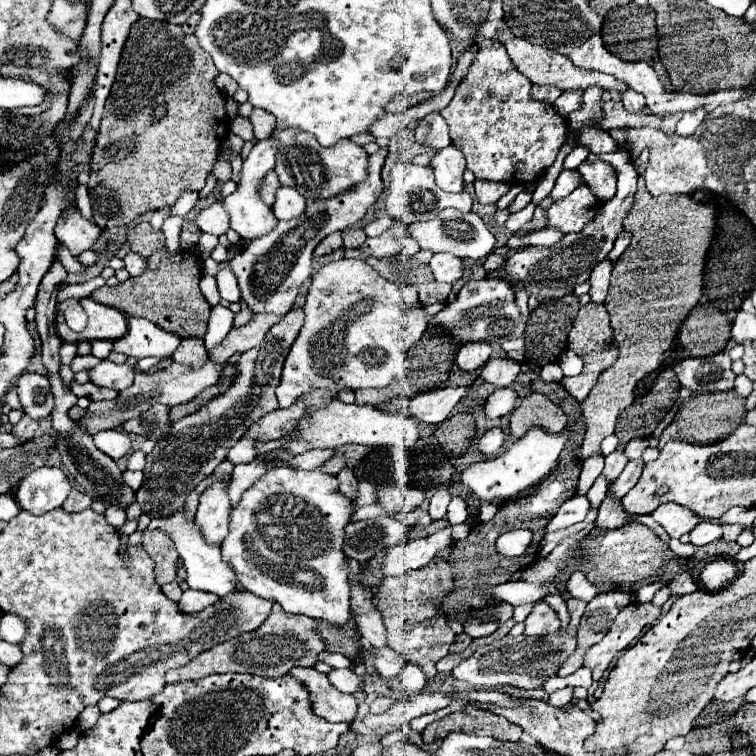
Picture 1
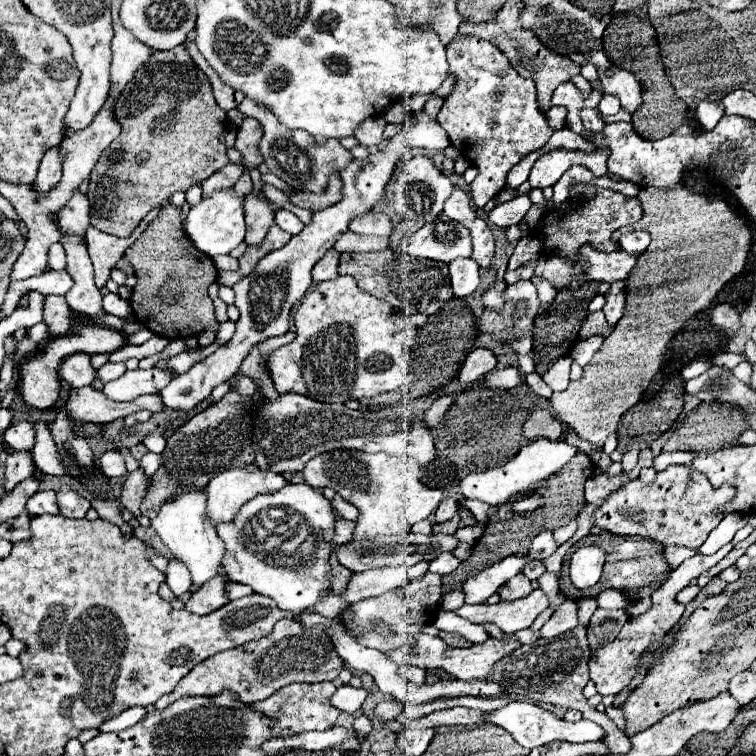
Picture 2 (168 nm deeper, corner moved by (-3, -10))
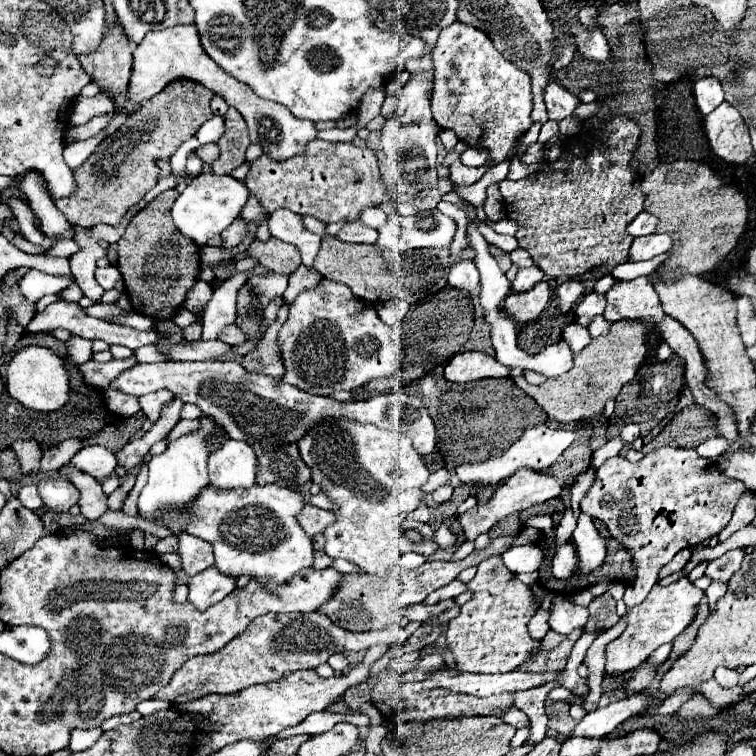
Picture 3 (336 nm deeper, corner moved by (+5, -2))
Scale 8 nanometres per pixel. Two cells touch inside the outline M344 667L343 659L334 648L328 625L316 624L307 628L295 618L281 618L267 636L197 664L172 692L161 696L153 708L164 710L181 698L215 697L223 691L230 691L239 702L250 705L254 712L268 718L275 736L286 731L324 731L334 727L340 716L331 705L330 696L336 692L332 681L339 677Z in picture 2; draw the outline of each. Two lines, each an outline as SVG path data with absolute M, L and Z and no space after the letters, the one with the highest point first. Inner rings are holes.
M281 618L267 636L218 653L197 664L172 692L161 696L153 708L164 710L181 698L215 697L223 691L230 691L242 704L253 705L266 700L288 684L333 681L344 667L343 659L334 648L328 625L316 624L307 628L295 618Z
M332 681L318 683L293 683L280 688L266 700L250 705L254 712L265 716L271 722L271 730L275 736L292 731L292 733L304 733L310 731L324 731L337 721L340 712L330 703L330 696L336 692Z

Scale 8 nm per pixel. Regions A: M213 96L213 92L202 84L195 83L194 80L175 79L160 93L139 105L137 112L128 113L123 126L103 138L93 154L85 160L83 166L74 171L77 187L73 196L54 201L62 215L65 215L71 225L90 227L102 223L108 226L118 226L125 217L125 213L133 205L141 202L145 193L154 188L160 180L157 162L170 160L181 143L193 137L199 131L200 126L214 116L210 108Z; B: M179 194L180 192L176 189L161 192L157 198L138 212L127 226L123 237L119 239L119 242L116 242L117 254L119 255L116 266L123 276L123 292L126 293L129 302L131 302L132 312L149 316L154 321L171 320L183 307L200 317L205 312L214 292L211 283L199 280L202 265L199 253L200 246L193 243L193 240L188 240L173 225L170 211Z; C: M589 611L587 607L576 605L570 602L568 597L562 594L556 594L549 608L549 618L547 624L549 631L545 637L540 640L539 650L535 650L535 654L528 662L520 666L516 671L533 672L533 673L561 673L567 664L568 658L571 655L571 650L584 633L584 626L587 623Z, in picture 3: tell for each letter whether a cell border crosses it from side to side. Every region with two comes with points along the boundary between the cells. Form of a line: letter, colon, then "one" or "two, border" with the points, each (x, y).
A: one
B: two, border (199, 280), (186, 294), (184, 306)
C: two, border (583, 628), (576, 627), (568, 633), (559, 633), (549, 629)

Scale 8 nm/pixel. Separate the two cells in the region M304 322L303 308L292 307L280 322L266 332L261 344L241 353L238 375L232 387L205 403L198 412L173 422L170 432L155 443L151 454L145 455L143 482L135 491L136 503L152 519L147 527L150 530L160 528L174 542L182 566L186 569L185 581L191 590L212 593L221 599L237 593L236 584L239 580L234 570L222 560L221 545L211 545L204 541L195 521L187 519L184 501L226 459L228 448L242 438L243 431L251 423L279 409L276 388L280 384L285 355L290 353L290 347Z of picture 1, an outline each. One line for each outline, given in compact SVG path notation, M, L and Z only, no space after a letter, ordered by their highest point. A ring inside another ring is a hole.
M292 307L266 332L261 344L241 353L238 375L229 390L205 403L198 412L173 422L170 432L155 443L151 454L145 455L143 482L135 491L136 503L144 514L155 519L181 512L186 496L226 459L228 448L242 438L243 431L257 418L279 409L276 388L280 384L285 355L290 353L304 322L303 308Z
M185 509L172 514L172 516L152 519L150 526L147 527L150 530L160 528L159 530L165 531L171 541L174 542L182 566L186 569L185 581L191 590L212 593L221 599L231 597L237 593L236 584L239 583L239 580L234 570L222 560L221 545L211 545L205 542L202 534L199 533L196 527L195 521L187 519Z

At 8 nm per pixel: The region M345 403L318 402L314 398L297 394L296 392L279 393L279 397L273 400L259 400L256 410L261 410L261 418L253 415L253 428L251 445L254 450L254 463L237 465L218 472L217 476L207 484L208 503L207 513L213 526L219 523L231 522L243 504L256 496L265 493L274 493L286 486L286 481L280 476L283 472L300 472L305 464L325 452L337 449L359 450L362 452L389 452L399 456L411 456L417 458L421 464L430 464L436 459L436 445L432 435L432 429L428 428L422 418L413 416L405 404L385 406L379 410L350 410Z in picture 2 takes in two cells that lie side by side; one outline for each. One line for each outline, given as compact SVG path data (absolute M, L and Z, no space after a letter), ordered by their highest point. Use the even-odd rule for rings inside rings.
M296 392L279 393L273 400L259 400L256 410L261 410L261 418L253 415L251 445L255 461L261 468L269 469L277 474L283 472L300 472L305 464L325 452L337 449L359 450L362 452L389 452L399 456L417 458L421 464L430 464L436 459L436 445L432 429L428 428L422 418L413 416L405 404L385 406L379 410L350 410L345 403L318 402L314 398L297 394Z
M256 463L237 465L235 468L218 472L217 476L212 478L209 484L207 484L207 513L213 526L219 523L231 522L243 504L256 496L260 496L260 494L274 493L274 491L279 491L280 488L285 486L286 481L280 474L261 468Z

